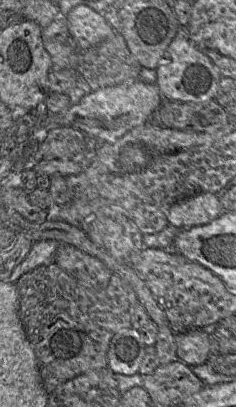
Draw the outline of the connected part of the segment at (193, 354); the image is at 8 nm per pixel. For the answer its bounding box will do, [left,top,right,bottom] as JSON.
[175,329,210,367]

